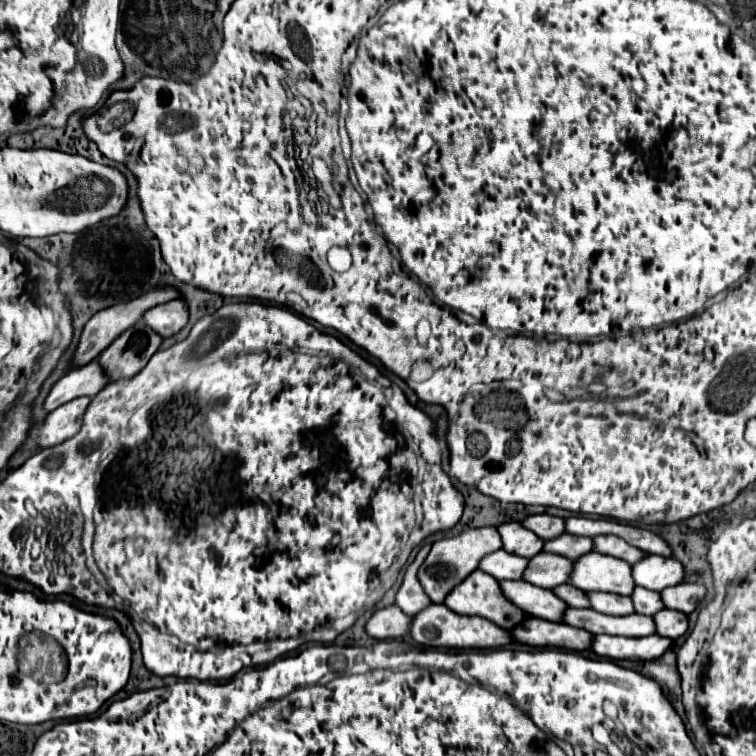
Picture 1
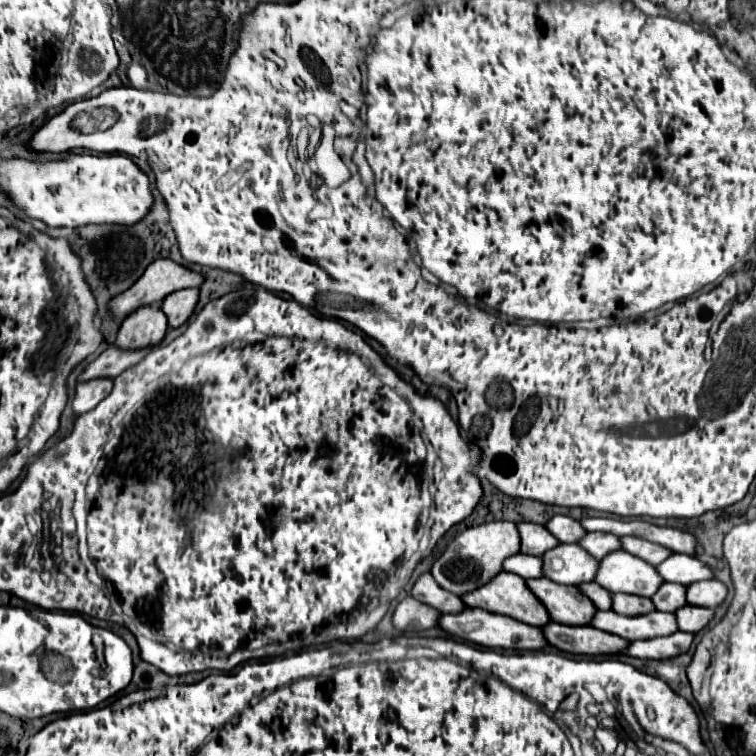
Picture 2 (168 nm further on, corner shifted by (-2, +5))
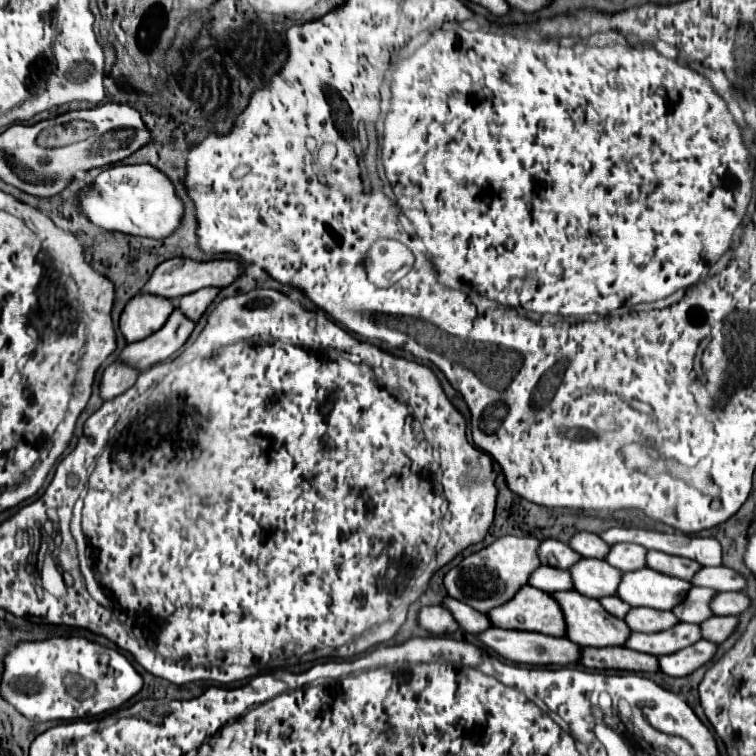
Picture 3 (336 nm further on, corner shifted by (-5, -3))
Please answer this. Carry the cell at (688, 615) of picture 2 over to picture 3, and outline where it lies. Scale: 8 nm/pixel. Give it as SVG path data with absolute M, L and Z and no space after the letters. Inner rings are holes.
M708 617L700 629L702 629L702 639L712 641L712 643L722 643L724 639L728 639L728 635L734 631L734 627L738 625L736 617Z

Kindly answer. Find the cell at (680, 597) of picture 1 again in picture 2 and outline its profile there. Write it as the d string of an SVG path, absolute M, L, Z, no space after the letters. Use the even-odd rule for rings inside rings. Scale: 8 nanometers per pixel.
M699 581L691 583L687 587L687 601L689 605L699 605L699 607L719 607L727 597L727 587L717 581Z

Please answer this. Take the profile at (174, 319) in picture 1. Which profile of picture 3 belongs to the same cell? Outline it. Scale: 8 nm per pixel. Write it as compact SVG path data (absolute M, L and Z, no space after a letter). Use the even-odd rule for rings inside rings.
M202 289L202 291L194 291L190 295L184 295L182 299L174 301L174 307L182 311L184 317L188 317L190 321L198 321L202 317L202 313L208 309L208 305L214 301L214 297L218 295L220 289Z

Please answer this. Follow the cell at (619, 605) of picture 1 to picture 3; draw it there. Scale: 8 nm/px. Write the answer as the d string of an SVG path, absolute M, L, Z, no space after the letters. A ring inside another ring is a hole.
M634 607L624 617L626 625L632 631L664 631L666 627L672 627L678 619L674 619L672 611L658 611L650 607Z

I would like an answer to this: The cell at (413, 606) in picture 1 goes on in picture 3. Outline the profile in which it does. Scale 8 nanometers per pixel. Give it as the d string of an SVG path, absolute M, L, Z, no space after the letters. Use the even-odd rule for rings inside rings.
M444 597L442 607L446 607L454 615L454 619L458 621L460 629L464 629L468 633L480 633L482 629L490 627L490 621L486 619L484 613L478 613L478 611L470 609L466 603L460 603L458 599Z

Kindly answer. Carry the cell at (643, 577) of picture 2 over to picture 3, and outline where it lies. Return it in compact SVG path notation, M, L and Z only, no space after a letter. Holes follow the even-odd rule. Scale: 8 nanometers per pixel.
M642 567L638 571L622 573L616 595L630 607L652 607L670 611L674 605L678 605L678 601L686 597L688 589L688 581L668 577L650 567Z

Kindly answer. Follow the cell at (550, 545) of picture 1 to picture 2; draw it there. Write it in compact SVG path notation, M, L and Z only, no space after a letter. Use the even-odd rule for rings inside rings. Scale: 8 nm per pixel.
M587 533L587 537L583 537L579 541L579 545L589 551L595 559L603 559L607 553L621 549L619 547L619 537L611 535L611 533Z

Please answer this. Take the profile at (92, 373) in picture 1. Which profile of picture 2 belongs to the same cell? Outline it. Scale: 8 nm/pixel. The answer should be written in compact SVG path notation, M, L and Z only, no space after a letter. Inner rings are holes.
M111 345L95 361L89 363L89 367L83 371L79 381L89 381L89 379L97 379L97 377L115 379L125 369L129 369L129 367L137 365L141 359L145 359L151 349L153 347L147 347L147 351L121 351L119 347Z

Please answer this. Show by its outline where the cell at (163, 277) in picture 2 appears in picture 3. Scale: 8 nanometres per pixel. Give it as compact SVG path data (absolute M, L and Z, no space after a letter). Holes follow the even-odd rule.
M176 257L176 259L168 259L164 263L160 263L152 277L148 279L148 283L142 287L142 293L150 293L150 295L160 295L160 297L166 297L166 299L178 299L182 295L188 295L188 293L194 293L198 289L204 289L204 287L226 287L230 285L238 275L242 273L242 267L236 263L236 261L208 261L208 263L196 263L192 259L182 259L182 257Z

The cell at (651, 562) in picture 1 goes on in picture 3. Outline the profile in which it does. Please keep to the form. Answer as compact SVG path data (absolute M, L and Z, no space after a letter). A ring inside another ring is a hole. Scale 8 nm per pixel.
M724 565L718 567L702 567L694 573L690 579L694 587L710 587L714 591L742 591L744 589L744 577L736 573L734 569L728 569Z

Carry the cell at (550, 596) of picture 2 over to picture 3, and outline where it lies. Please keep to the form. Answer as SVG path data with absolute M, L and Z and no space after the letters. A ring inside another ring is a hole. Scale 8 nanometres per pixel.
M558 591L552 593L552 597L558 601L562 613L564 613L564 621L566 621L566 637L580 645L580 647L606 647L606 645L624 645L626 635L630 635L630 629L626 627L626 623L622 623L622 619L610 615L608 611L604 611L604 607L598 603L598 599L590 599L580 595L578 591Z

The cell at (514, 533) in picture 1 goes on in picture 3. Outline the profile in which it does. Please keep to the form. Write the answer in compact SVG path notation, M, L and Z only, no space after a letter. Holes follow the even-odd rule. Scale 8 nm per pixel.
M544 539L538 545L538 559L542 565L558 567L558 569L568 569L572 563L580 559L576 551L572 551L566 543L556 541L556 539Z

